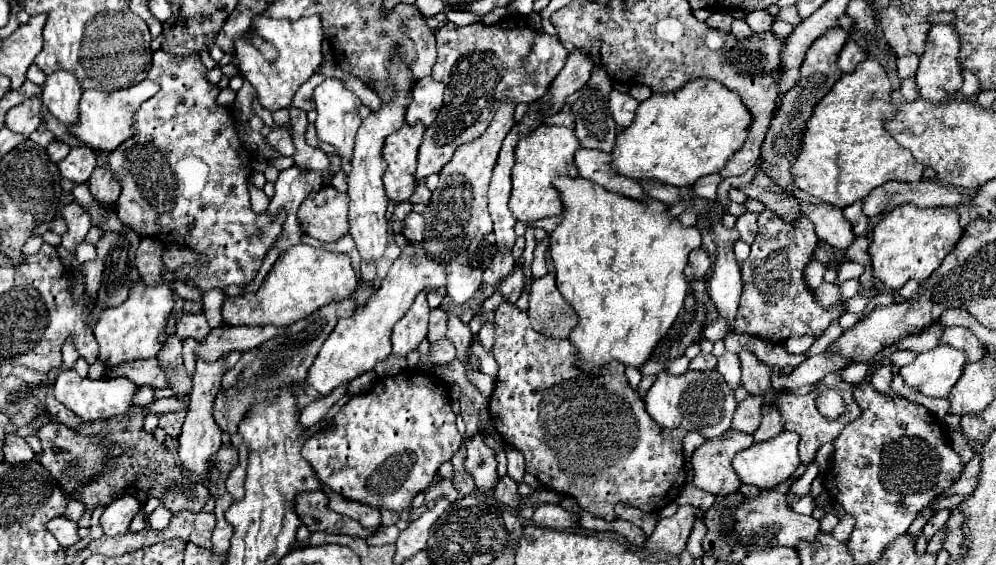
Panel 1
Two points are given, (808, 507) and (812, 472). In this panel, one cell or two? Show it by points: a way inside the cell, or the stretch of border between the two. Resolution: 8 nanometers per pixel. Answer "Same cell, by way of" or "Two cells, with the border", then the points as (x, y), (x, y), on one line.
Two cells, with the border (791, 507), (791, 505), (796, 500), (802, 499), (803, 497), (810, 495)

